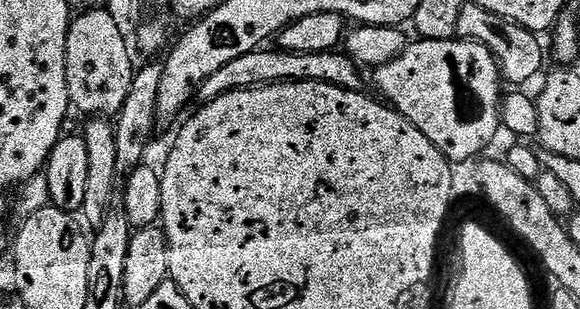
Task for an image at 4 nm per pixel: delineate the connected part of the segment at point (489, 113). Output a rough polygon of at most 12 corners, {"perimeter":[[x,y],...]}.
{"perimeter":[[417,38],[379,94],[459,165],[501,134],[486,45]]}

